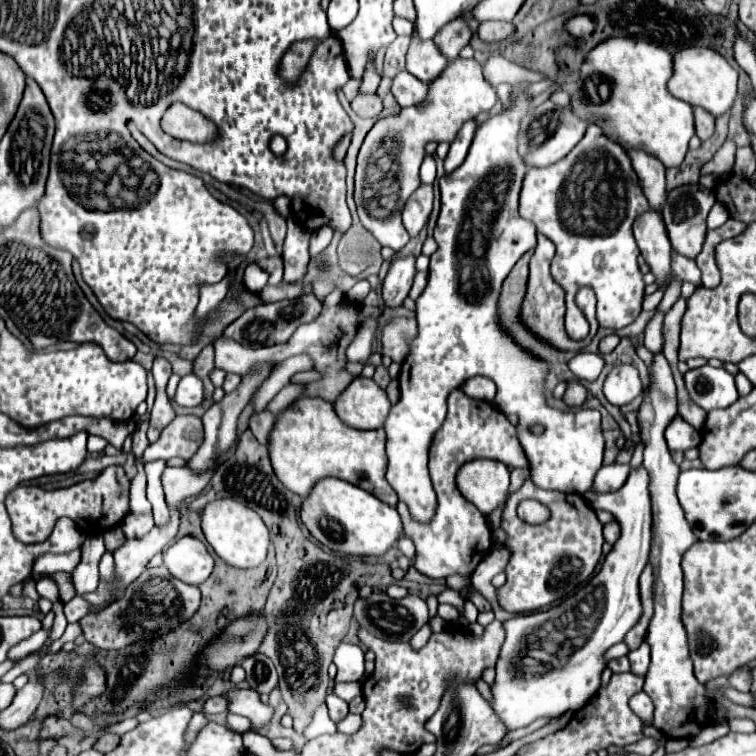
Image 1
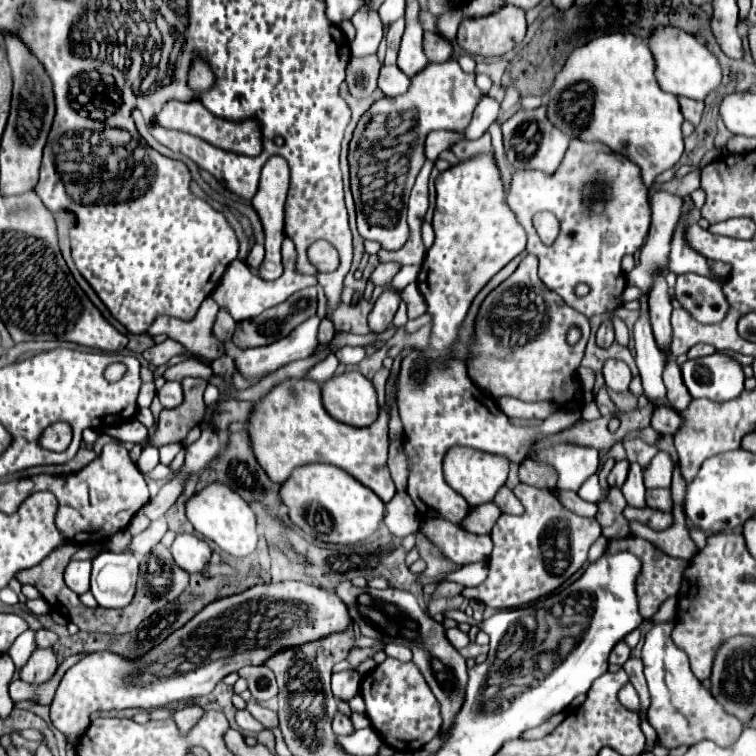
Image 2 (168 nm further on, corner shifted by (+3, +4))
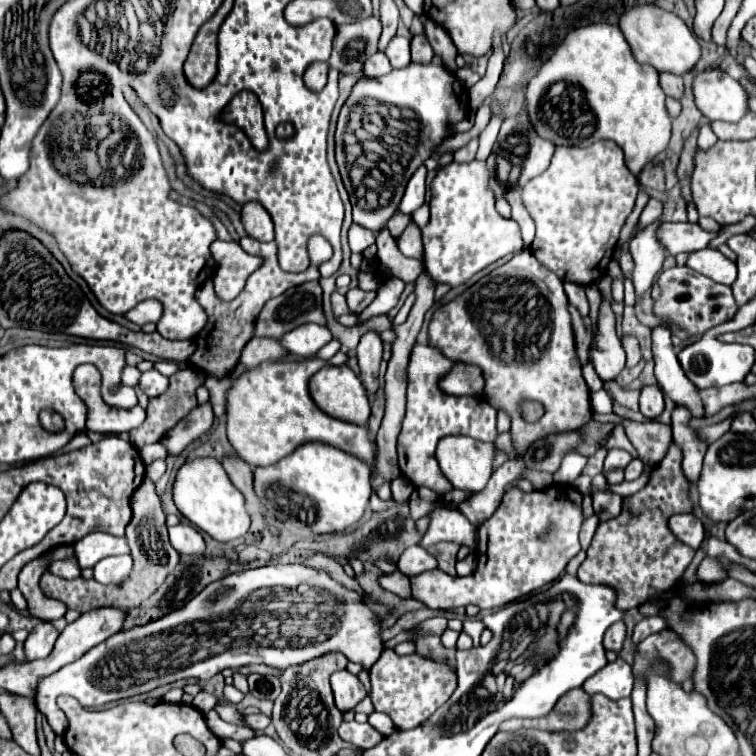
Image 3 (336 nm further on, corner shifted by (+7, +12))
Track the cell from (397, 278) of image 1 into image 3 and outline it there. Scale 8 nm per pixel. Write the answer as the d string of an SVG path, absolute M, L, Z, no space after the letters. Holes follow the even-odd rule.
M368 332L362 336L358 344L358 364L360 364L360 380L370 398L378 392L378 368L382 362L382 340L378 332Z

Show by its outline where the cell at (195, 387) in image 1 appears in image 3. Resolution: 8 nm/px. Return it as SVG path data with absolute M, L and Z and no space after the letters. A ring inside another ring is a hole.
M148 370L148 372L142 372L140 380L138 380L138 388L148 396L148 398L154 398L154 396L160 396L166 392L168 388L168 378L162 376L160 372L156 370Z

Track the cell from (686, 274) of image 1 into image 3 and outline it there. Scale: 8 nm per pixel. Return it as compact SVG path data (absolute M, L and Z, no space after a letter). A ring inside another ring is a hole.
M674 266L662 270L656 284L660 286L660 298L654 300L654 314L660 318L660 326L670 330L670 324L676 328L684 328L690 336L698 336L708 332L710 328L724 324L734 318L738 306L734 302L732 290L724 284L716 284L714 280L692 272L688 266Z

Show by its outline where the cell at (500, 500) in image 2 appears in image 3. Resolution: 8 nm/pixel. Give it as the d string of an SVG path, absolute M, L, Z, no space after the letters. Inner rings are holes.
M531 250L516 254L504 266L492 270L460 296L440 306L428 324L430 346L440 348L452 362L476 364L484 372L484 398L496 410L502 410L512 420L512 442L516 450L514 462L504 462L494 470L486 488L464 500L458 510L480 526L498 508L504 490L510 482L526 478L540 488L540 472L528 470L524 464L526 448L544 434L580 428L592 420L590 388L582 378L582 366L574 348L574 334L568 314L568 298L558 276L540 266ZM530 398L544 404L546 414L540 422L528 424L520 420L518 404Z

